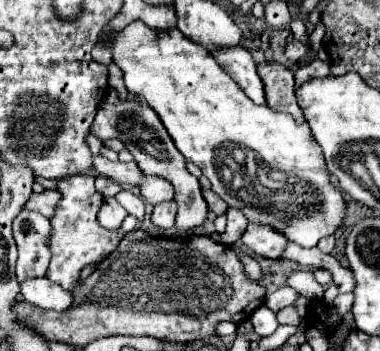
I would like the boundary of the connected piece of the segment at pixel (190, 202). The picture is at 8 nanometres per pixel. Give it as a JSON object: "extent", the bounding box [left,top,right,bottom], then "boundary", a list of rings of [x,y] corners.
{"extent":[90,101,208,231],"boundary":[[[120,101],[118,105],[102,105],[96,113],[90,133],[94,137],[98,137],[100,141],[106,141],[110,137],[120,139],[124,143],[124,147],[134,155],[136,163],[140,165],[140,169],[146,175],[156,175],[156,177],[162,177],[172,183],[172,187],[176,191],[174,201],[178,205],[178,213],[176,213],[176,229],[178,231],[192,231],[194,227],[200,227],[206,223],[208,207],[200,193],[200,183],[186,169],[184,155],[176,149],[172,137],[168,135],[166,127],[162,125],[160,117],[148,105],[142,105],[136,101],[126,101],[126,103]]]}

